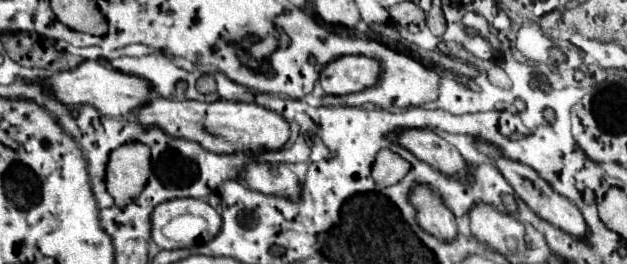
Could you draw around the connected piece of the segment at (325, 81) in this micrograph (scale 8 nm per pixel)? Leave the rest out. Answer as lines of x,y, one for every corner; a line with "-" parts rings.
341,56
329,62
319,76
319,84
327,94
343,96
373,86
379,78
379,62
367,56

